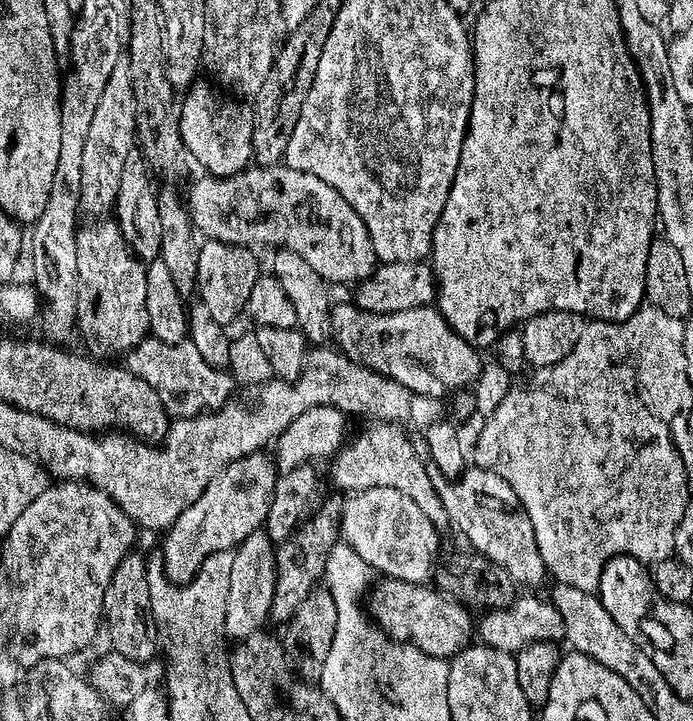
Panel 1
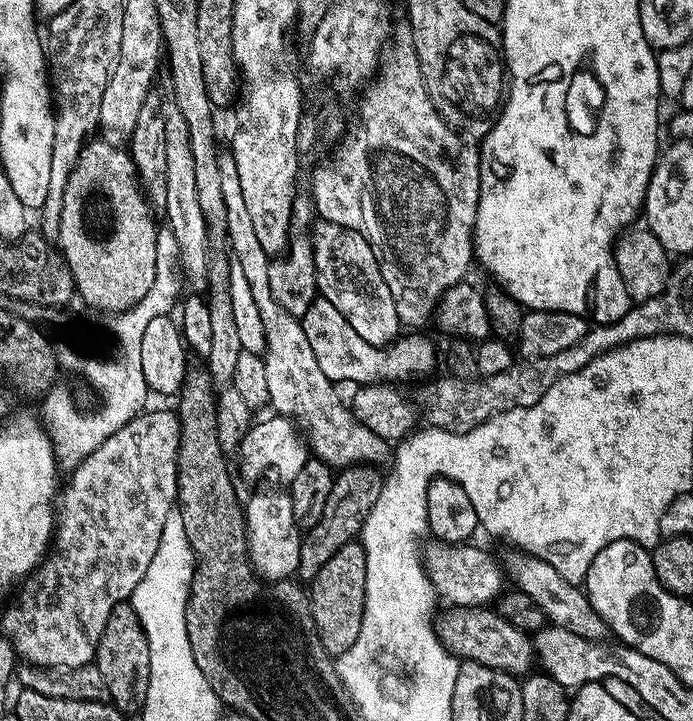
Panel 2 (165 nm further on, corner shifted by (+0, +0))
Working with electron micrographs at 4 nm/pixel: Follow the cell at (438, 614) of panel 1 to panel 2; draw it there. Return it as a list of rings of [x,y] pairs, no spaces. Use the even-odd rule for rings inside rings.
[[[448,606],[445,609],[435,621],[436,632],[439,633],[440,640],[452,651],[453,656],[461,661],[477,660],[484,666],[500,668],[517,678],[523,677],[533,667],[531,664],[532,660],[534,664],[534,644],[529,633],[514,627],[499,611],[488,606]]]

